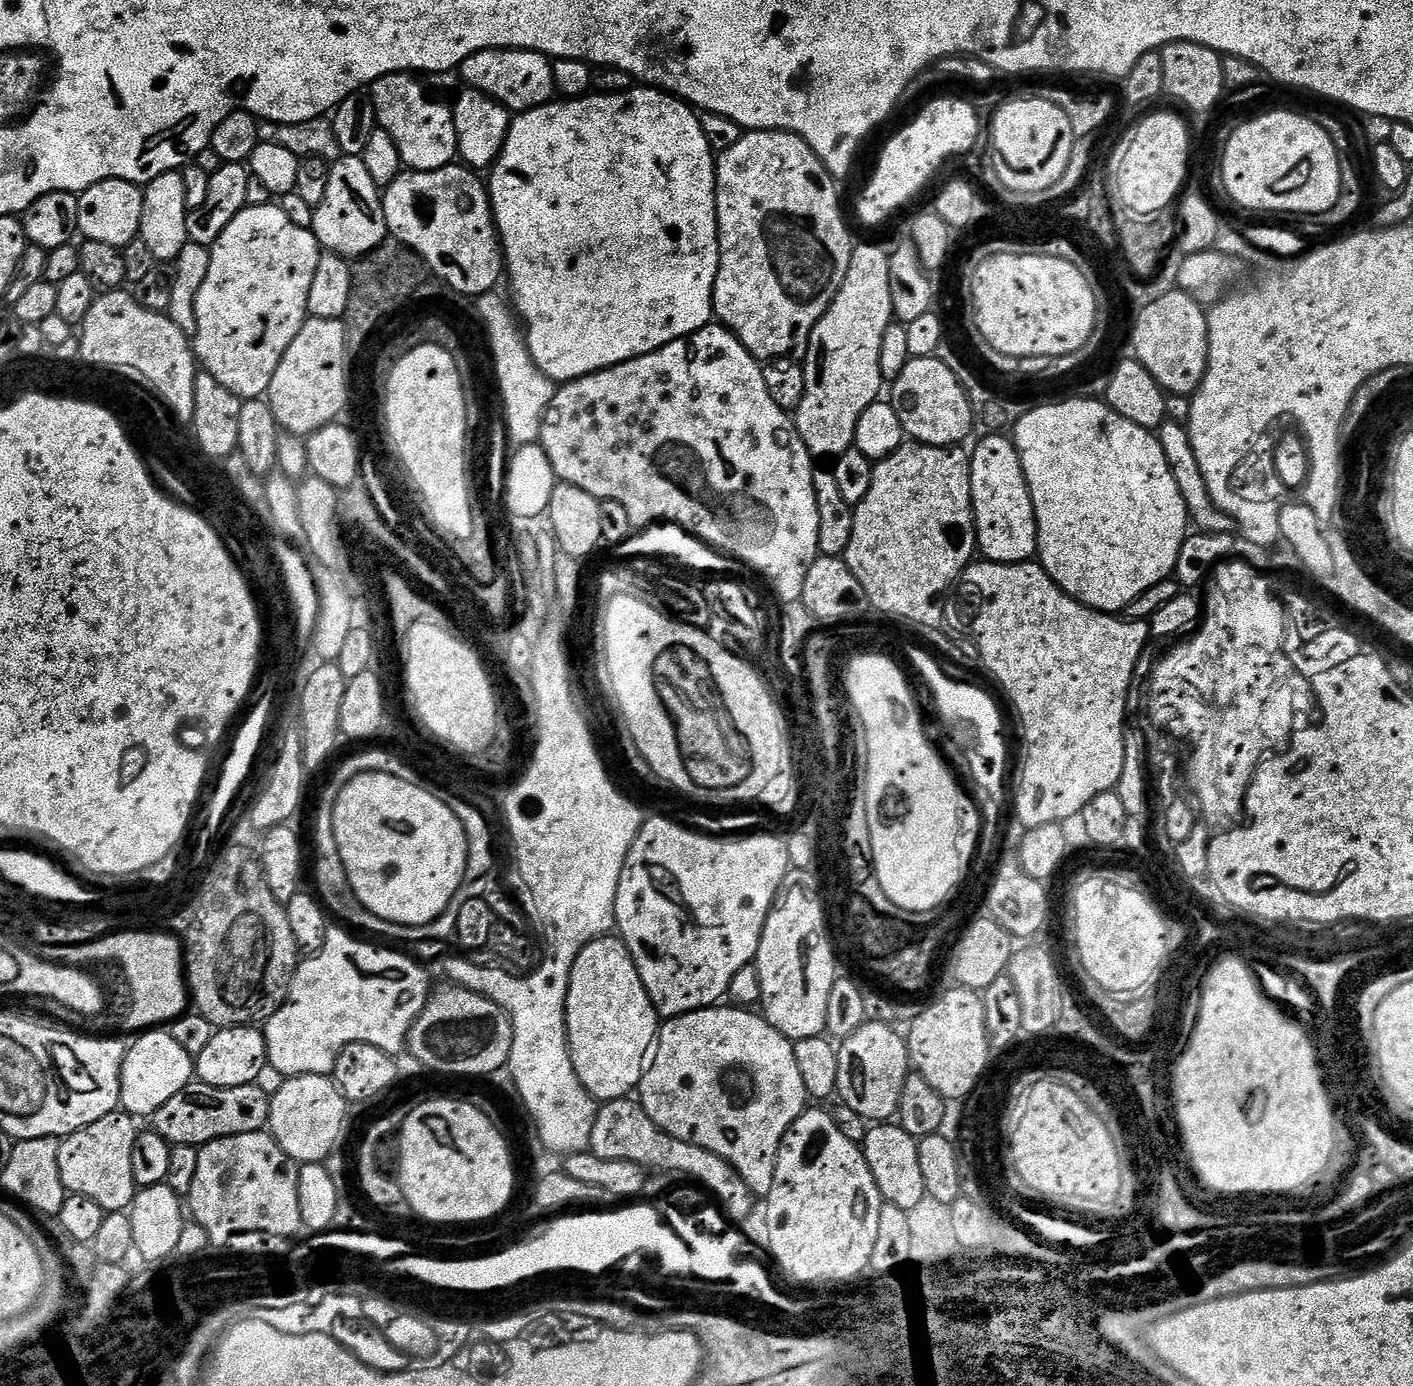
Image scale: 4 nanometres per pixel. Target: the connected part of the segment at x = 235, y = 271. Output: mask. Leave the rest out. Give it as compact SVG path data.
M276 202L244 207L210 245L210 271L196 299L194 351L199 367L218 378L241 401L258 400L267 393L282 354L286 354L290 342L309 319L310 286L314 286L314 270L318 270L321 255L312 229L294 226Z

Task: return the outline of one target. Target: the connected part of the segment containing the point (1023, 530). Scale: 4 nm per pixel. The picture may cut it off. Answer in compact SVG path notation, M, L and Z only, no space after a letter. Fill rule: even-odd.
M1007 435L980 436L979 439L978 448L974 451L970 466L972 513L976 519L976 542L979 555L985 561L994 564L1023 564L1031 561L1038 552L1036 547L1036 515L1016 445Z

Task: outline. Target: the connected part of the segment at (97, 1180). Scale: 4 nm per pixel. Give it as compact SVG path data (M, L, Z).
M123 1110L106 1114L98 1122L79 1128L73 1136L60 1140L58 1174L62 1174L64 1191L82 1194L98 1202L105 1213L123 1212L131 1209L138 1185L134 1178L134 1142L138 1135L137 1121Z

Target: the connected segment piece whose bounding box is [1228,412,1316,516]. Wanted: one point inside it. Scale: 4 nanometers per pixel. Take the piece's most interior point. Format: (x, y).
(1248, 481)

